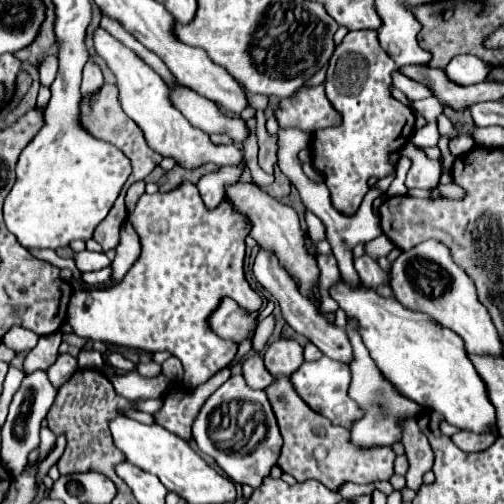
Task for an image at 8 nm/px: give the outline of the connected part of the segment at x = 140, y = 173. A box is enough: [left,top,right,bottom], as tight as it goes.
[81,84,163,184]

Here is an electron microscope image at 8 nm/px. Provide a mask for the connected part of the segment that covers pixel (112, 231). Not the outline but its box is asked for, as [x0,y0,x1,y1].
[93,190,127,252]

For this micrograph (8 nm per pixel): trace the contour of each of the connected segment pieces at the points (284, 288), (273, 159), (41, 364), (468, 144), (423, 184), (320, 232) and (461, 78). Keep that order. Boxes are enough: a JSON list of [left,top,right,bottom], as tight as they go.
[[253,250,353,362],[256,109,277,173],[25,331,63,374],[449,134,475,157],[401,140,441,188],[307,212,325,253],[445,56,491,86]]

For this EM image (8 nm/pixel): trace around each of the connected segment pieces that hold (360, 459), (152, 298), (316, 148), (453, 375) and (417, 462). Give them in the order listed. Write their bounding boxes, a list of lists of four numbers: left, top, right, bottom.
[[265,376,395,490],[67,182,263,388],[311,30,415,214],[331,282,499,436],[401,420,433,490]]

